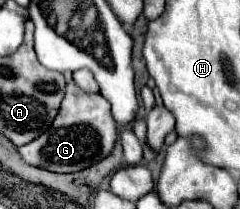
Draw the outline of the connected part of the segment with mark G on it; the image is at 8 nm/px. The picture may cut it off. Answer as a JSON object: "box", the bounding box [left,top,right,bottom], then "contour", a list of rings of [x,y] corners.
{"box":[19,73,117,173],"contour":[[[69,73],[67,91],[65,91],[59,115],[53,121],[51,129],[45,131],[35,141],[23,145],[19,153],[29,165],[43,167],[55,173],[75,173],[107,157],[113,151],[115,141],[117,141],[117,125],[111,117],[107,99],[101,93],[85,93],[83,89],[79,89]]]}

